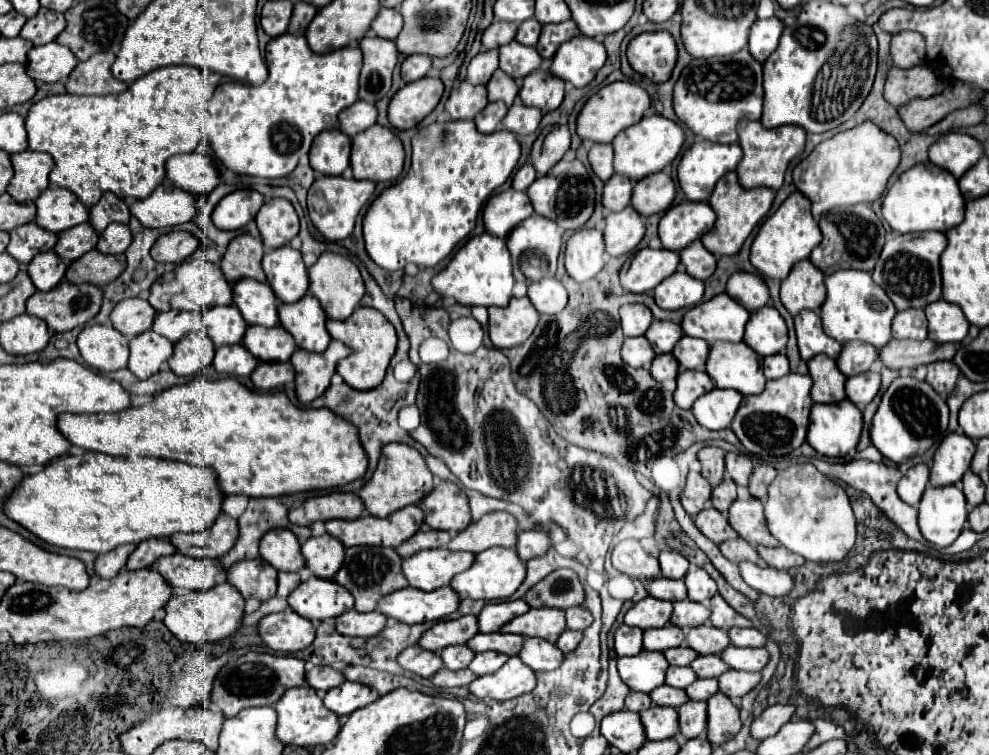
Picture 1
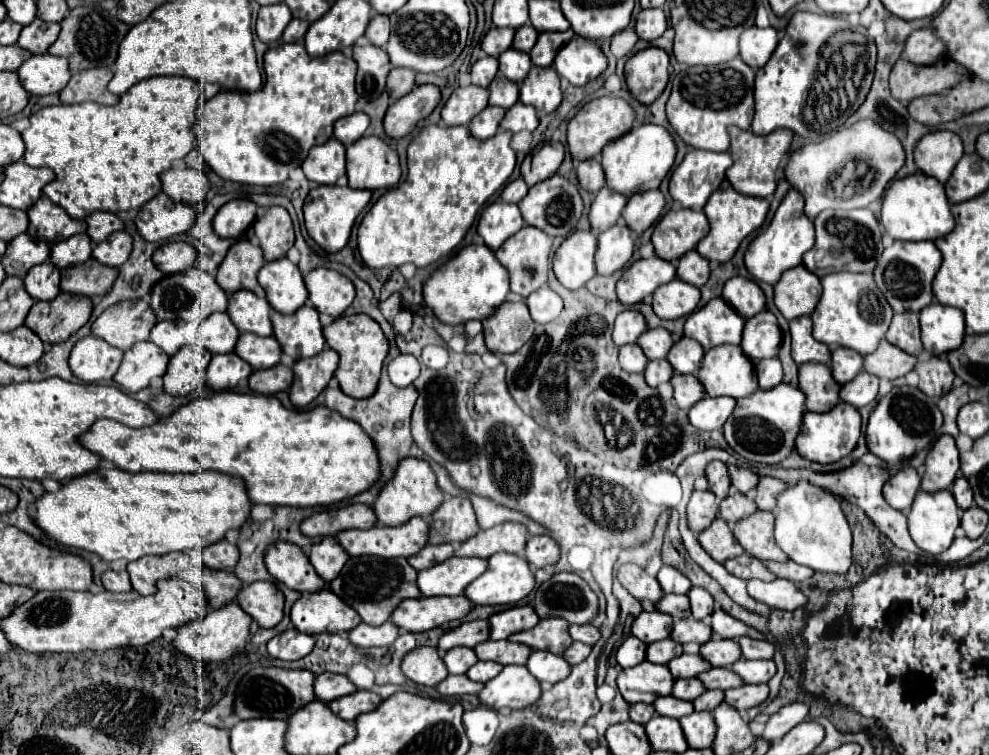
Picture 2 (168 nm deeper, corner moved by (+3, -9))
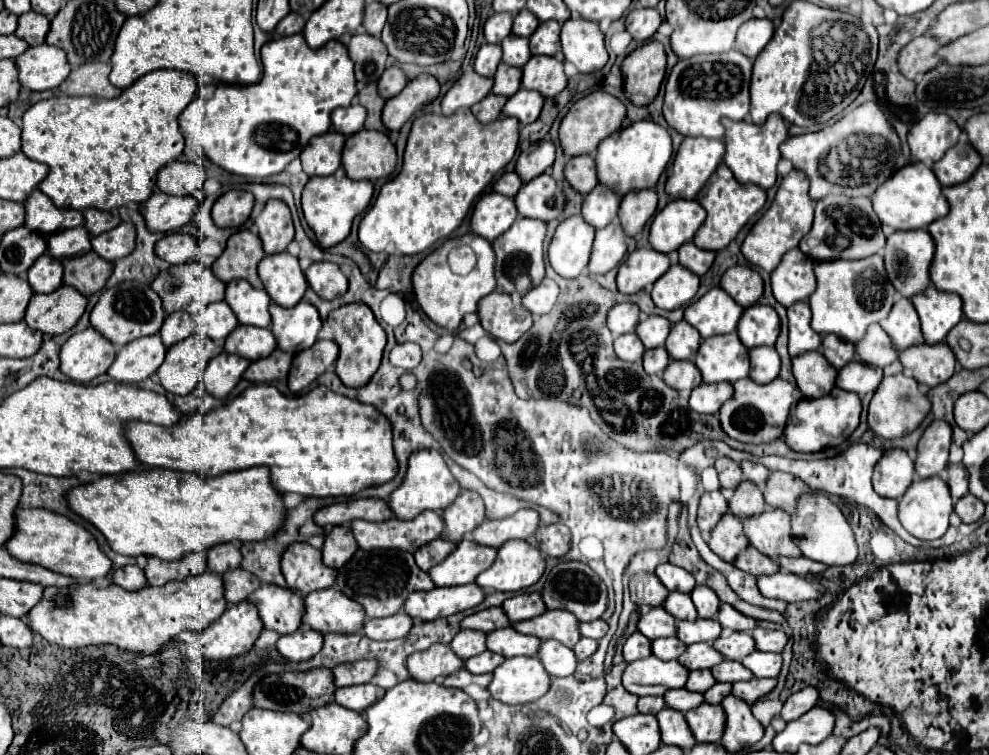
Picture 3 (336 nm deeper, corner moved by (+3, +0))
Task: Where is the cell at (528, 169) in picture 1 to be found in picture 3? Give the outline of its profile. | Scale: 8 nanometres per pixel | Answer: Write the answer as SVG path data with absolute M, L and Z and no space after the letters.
M504 173L496 185L494 185L494 191L498 191L500 195L506 195L506 197L514 197L522 187L522 181L518 177L518 173Z

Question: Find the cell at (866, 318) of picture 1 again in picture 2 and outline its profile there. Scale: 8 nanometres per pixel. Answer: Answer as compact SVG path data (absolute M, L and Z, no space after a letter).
M832 272L822 278L822 296L810 318L814 322L816 340L828 346L852 348L864 356L878 348L878 342L882 340L890 326L892 314L894 312L888 300L876 288L874 276L870 272L864 274Z

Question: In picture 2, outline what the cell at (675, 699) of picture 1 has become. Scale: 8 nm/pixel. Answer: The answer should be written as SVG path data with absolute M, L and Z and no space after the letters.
M660 696L660 698L656 698L654 708L656 708L656 712L660 716L668 716L668 718L676 718L676 720L680 720L682 716L688 716L688 714L694 712L692 702L686 702L686 700L674 698L674 696Z

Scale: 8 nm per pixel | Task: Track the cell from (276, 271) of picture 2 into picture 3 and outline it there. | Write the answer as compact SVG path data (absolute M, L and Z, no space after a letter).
M288 251L266 255L258 265L258 275L272 301L282 307L296 305L308 289L298 257L290 255Z

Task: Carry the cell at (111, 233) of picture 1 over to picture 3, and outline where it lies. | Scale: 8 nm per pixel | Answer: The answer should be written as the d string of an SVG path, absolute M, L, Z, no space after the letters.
M120 223L112 231L106 231L104 235L92 237L92 249L100 257L114 261L114 259L126 257L134 249L134 241L136 241L134 225L132 223Z

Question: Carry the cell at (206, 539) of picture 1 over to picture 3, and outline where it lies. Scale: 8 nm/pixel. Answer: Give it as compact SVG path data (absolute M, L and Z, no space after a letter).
M220 543L208 551L208 567L214 573L236 569L242 561L240 549L234 543Z

